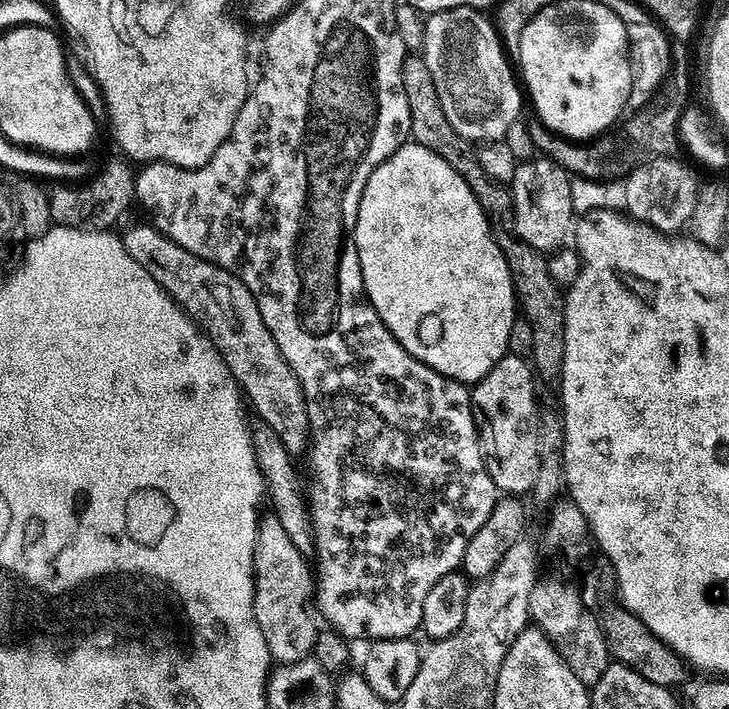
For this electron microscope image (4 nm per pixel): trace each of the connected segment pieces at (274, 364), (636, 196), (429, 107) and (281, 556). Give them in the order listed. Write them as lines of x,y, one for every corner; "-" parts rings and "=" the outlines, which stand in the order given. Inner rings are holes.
151,222
130,225
122,232
122,239
124,252
130,254
130,258
134,258
134,262
138,262
138,266
142,266
162,290
172,295
189,318
207,332
212,345
222,354
230,374
234,374
247,403
256,407
259,419
282,438
282,446
286,446
290,455
294,458
300,458
303,452
305,455
310,448
312,427
300,379
294,370
290,370
286,358
282,358
274,334
270,334
266,322
262,322
254,294
250,294
239,275
198,258
198,254
190,254
190,250
178,246
178,242
162,234
=
654,162
648,168
640,164
625,177
623,211
633,220
648,225
658,233
676,234
679,228
683,229
688,223
690,214
694,214
697,192
700,185
699,178
695,176
695,169
682,168
670,162
=
405,55
402,62
402,90
406,90
406,103
410,106
411,139
426,146
426,150
434,150
434,154
438,154
438,158
442,158
446,166
453,168
464,179
474,198
478,198
482,210
488,214
488,222
497,233
511,233
515,222
511,191
490,174
486,174
479,162
477,149
462,134
458,134
454,126
450,126
442,110
442,102
438,102
438,90
434,90
434,78
430,78
430,70
423,55
=
275,514
267,515
260,522
256,532
254,618
258,618
262,638
266,638
266,646
277,665
293,664
312,656
318,625
312,621
313,609
308,609
308,603
310,606
314,600
314,572
311,567
308,569
308,563
306,557
298,550
298,546
294,546
294,542
290,542
290,534
286,534
286,530
282,530
280,519

